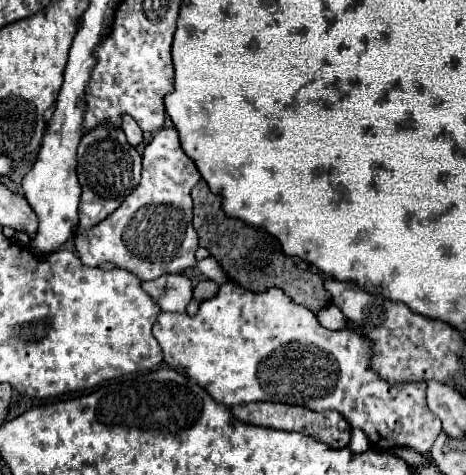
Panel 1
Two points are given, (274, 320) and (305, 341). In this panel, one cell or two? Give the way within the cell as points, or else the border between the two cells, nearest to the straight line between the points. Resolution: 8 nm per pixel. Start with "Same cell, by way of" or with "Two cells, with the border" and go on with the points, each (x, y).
Same cell, by way of (275, 319)

